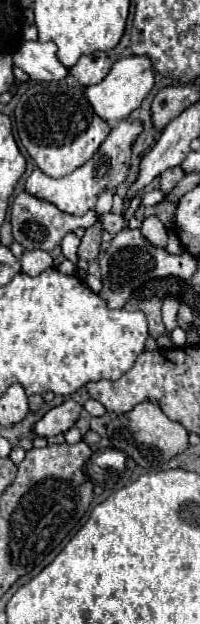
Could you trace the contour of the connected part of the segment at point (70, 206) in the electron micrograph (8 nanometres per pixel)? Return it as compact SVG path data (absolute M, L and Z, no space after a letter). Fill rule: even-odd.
M122 119L110 131L106 141L100 145L100 149L96 151L96 155L88 163L84 163L74 173L70 173L70 175L66 175L62 179L48 177L40 169L34 169L32 175L26 179L26 191L30 195L42 199L42 201L50 201L52 205L56 205L64 213L70 213L70 215L84 215L84 213L88 213L96 205L98 195L102 195L104 191L116 189L116 185L124 181L124 177L128 173L128 159L132 155L130 147L132 147L132 141L136 139L136 135L140 131L142 131L142 125L138 121Z

